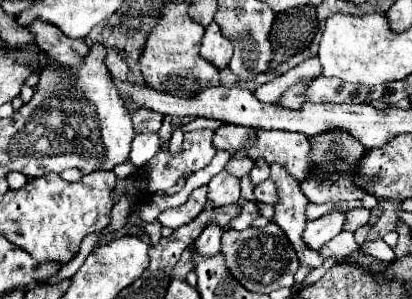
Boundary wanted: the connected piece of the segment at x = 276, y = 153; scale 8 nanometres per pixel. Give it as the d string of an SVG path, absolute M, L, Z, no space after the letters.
M225 124L215 130L211 144L215 150L227 150L227 152L237 152L241 148L247 150L247 158L251 160L265 160L267 164L279 164L283 166L293 180L303 182L307 174L311 174L311 144L307 136L297 134L297 132L283 132L283 130L255 130L255 128L245 128L245 126L231 126Z

